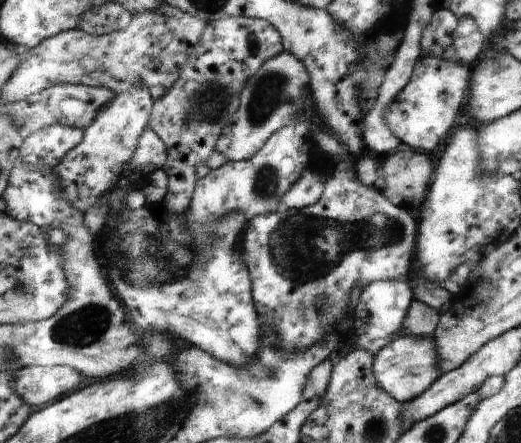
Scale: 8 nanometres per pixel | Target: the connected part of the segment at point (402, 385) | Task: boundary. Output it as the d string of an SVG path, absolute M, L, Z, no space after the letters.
M434 336L394 338L374 356L373 374L378 385L399 402L409 402L421 396L442 374Z

